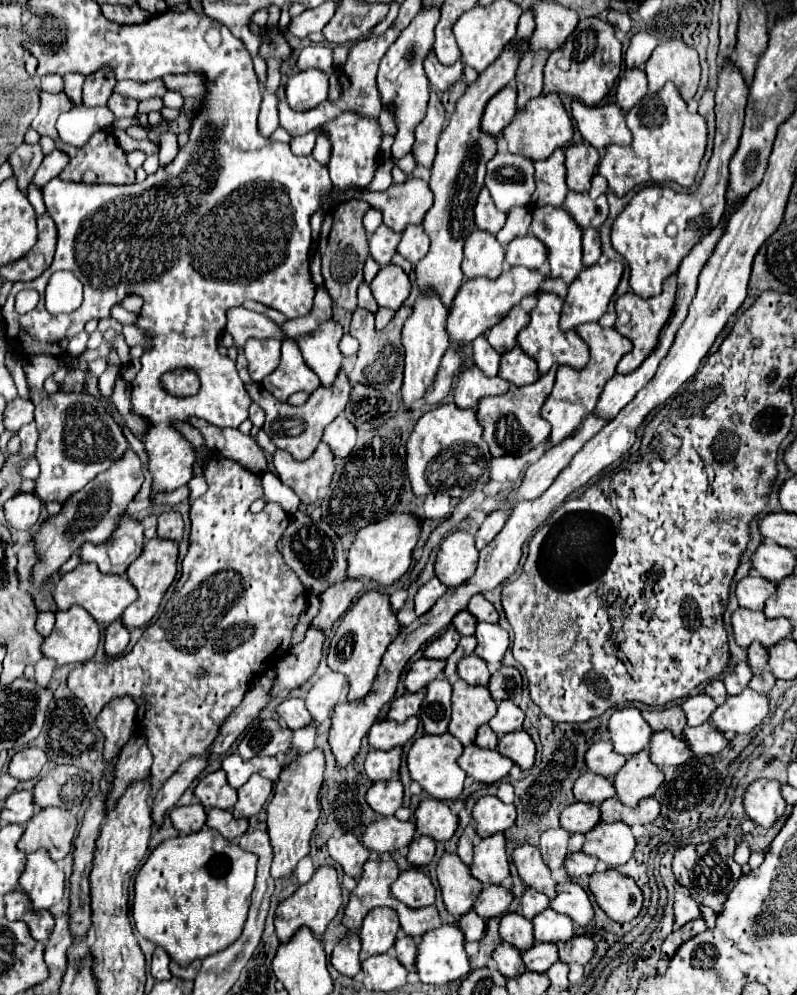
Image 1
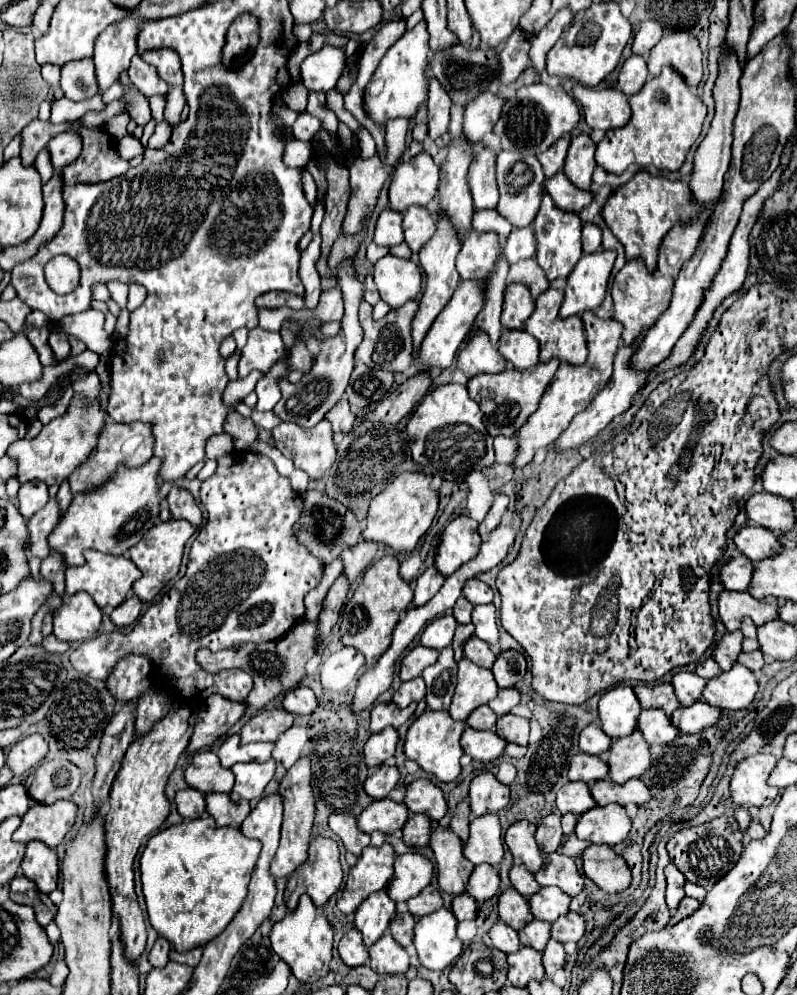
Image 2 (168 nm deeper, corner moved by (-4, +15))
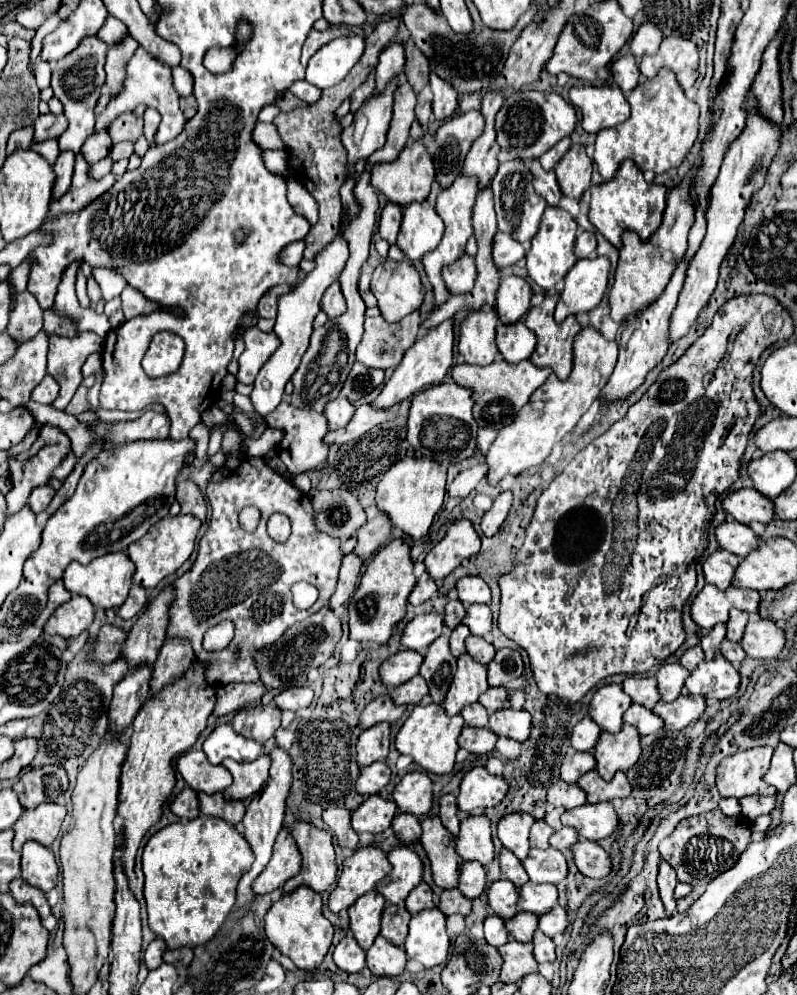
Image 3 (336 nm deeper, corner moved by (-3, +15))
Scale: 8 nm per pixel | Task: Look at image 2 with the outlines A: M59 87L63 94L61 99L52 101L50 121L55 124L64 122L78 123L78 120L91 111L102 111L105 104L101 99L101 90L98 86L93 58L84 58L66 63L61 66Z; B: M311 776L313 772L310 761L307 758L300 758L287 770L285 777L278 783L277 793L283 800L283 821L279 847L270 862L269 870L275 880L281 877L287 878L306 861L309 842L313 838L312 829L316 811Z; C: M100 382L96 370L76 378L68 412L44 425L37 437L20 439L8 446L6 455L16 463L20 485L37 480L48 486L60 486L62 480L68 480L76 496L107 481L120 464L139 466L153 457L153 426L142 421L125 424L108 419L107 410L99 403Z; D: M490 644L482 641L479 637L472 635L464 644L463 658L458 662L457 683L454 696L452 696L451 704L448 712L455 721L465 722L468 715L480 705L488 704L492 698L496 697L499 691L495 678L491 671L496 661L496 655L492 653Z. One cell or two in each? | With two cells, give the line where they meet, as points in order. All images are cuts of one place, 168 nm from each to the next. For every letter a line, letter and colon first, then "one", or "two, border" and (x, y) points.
A: two, border (100, 94), (98, 93), (78, 101), (61, 95)
B: one
C: two, border (108, 419), (102, 424), (96, 434), (95, 446), (87, 458), (68, 475), (68, 479)
D: two, border (463, 657), (466, 656), (475, 664), (490, 669)

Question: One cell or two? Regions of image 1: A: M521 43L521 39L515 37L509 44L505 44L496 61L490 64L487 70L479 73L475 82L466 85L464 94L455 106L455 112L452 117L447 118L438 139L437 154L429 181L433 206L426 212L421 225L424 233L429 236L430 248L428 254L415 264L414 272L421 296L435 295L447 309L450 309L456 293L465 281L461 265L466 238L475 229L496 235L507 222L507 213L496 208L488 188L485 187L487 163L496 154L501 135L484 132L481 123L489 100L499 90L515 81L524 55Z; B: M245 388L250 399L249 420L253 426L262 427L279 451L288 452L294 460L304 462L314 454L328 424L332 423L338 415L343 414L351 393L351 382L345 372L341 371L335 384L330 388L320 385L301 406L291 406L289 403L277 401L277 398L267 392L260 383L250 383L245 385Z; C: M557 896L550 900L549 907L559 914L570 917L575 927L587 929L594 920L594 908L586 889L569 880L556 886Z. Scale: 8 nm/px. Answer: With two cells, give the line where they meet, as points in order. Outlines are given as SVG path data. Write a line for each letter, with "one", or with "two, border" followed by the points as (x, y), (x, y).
A: two, border (484, 187), (480, 190), (473, 208), (474, 223), (477, 228)
B: two, border (250, 403), (254, 402), (263, 411), (264, 422), (262, 427)
C: one

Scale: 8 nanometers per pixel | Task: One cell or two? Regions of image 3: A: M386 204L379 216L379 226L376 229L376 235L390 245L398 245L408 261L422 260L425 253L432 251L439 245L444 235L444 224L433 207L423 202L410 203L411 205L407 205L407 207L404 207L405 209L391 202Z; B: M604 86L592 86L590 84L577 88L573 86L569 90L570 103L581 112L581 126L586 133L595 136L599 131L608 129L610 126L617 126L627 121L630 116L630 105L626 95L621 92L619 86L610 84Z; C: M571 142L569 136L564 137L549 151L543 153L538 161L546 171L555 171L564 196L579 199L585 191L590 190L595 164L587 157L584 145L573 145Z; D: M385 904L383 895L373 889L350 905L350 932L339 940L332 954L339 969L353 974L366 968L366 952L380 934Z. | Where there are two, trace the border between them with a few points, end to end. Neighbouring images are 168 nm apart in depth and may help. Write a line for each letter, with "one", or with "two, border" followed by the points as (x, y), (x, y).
A: two, border (402, 208), (399, 232), (395, 238), (396, 243)
B: one
C: two, border (571, 143), (553, 167), (554, 169)
D: two, border (349, 932), (356, 942), (366, 951)

